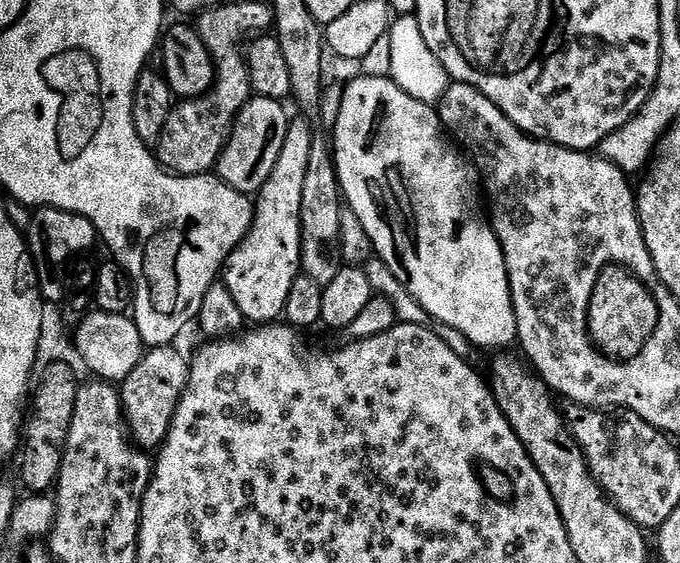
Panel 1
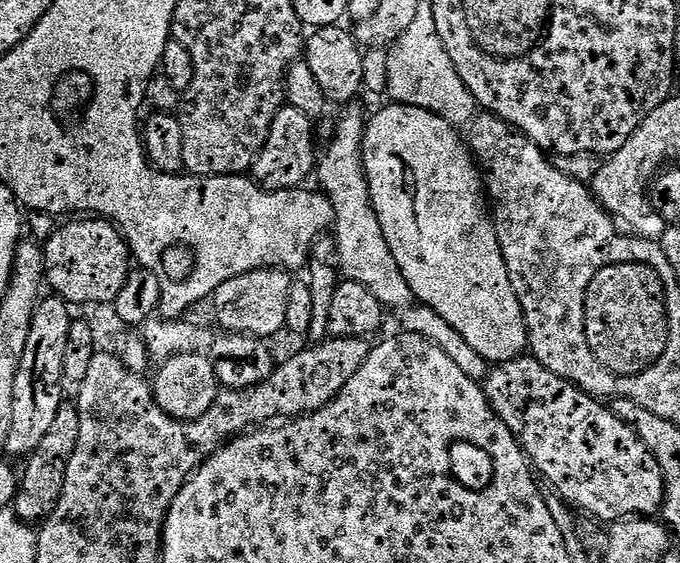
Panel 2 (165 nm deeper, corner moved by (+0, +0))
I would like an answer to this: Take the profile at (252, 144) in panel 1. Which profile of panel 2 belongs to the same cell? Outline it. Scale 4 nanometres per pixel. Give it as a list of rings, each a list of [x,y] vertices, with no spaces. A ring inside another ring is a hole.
[[[290,106],[282,107],[270,126],[266,144],[250,169],[251,179],[267,192],[281,192],[287,188],[299,188],[308,175],[318,168],[318,148],[316,152],[317,133],[314,131],[313,117],[302,114]],[[313,124],[313,128],[312,128]],[[313,132],[313,133],[312,133]]]

